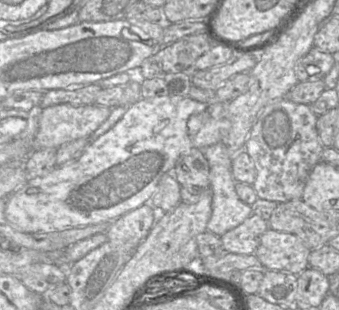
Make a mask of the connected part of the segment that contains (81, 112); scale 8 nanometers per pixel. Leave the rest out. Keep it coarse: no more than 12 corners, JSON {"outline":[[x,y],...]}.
{"outline":[[57,104],[38,113],[33,150],[92,134],[110,107]]}

